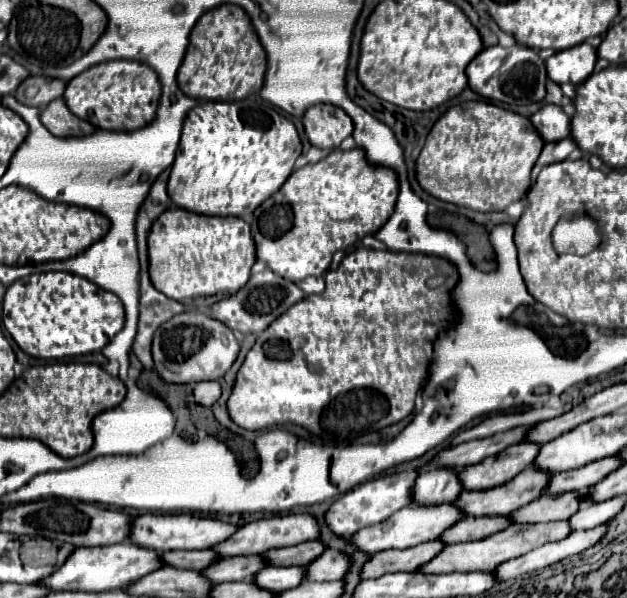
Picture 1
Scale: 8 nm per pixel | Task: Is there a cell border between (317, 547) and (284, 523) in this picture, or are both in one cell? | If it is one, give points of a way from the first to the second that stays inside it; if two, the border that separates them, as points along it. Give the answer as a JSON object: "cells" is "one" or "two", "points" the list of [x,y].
{"cells":"two","points":[[266,555],[267,552],[274,551],[274,549],[277,548],[288,548],[291,546],[297,546],[297,544],[302,544],[303,542],[320,539]]}

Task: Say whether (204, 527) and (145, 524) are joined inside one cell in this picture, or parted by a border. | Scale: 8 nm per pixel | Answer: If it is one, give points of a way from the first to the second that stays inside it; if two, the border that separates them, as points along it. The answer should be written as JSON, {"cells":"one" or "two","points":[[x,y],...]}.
{"cells":"one","points":[[191,531],[145,523]]}

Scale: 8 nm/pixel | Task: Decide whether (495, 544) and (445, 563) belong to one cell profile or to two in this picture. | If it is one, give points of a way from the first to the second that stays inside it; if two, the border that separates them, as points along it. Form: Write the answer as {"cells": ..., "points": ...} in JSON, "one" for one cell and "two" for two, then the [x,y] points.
{"cells":"one","points":[[470,552]]}

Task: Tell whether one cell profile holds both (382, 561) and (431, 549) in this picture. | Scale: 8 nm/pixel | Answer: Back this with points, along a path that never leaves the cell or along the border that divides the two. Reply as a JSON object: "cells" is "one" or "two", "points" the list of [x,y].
{"cells":"one","points":[[406,557]]}

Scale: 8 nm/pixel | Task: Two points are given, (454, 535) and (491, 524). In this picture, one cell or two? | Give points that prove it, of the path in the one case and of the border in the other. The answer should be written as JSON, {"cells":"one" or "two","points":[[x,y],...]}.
{"cells":"one","points":[[472,526]]}

